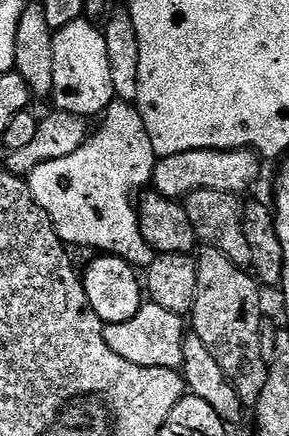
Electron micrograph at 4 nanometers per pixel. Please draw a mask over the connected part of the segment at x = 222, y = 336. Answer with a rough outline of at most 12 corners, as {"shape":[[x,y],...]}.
{"shape":[[198,250],[190,328],[241,400],[265,391],[261,286]]}

